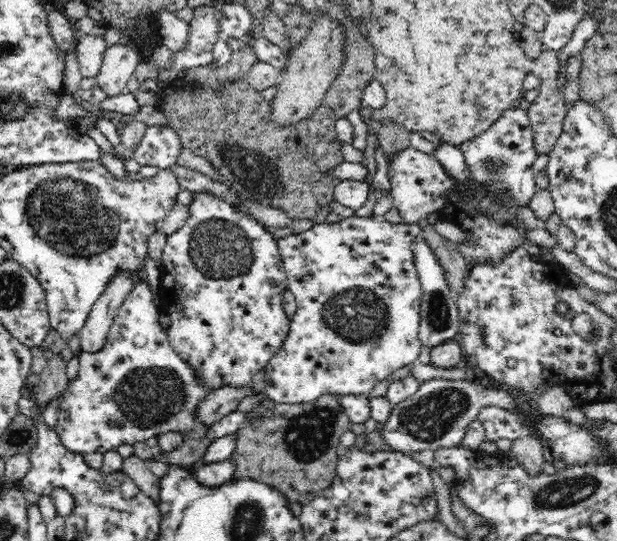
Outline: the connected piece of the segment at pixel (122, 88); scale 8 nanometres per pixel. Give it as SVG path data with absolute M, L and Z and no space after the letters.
M117 44L105 50L101 57L99 73L94 78L104 91L106 98L127 92L127 83L139 62L139 53L127 46Z

